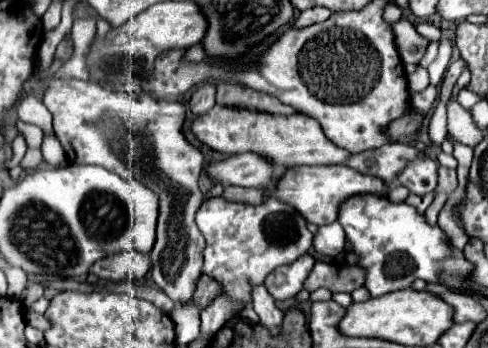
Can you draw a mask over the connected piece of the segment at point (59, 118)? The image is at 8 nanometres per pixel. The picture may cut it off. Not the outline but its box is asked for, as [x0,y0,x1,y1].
[43,80,203,302]

